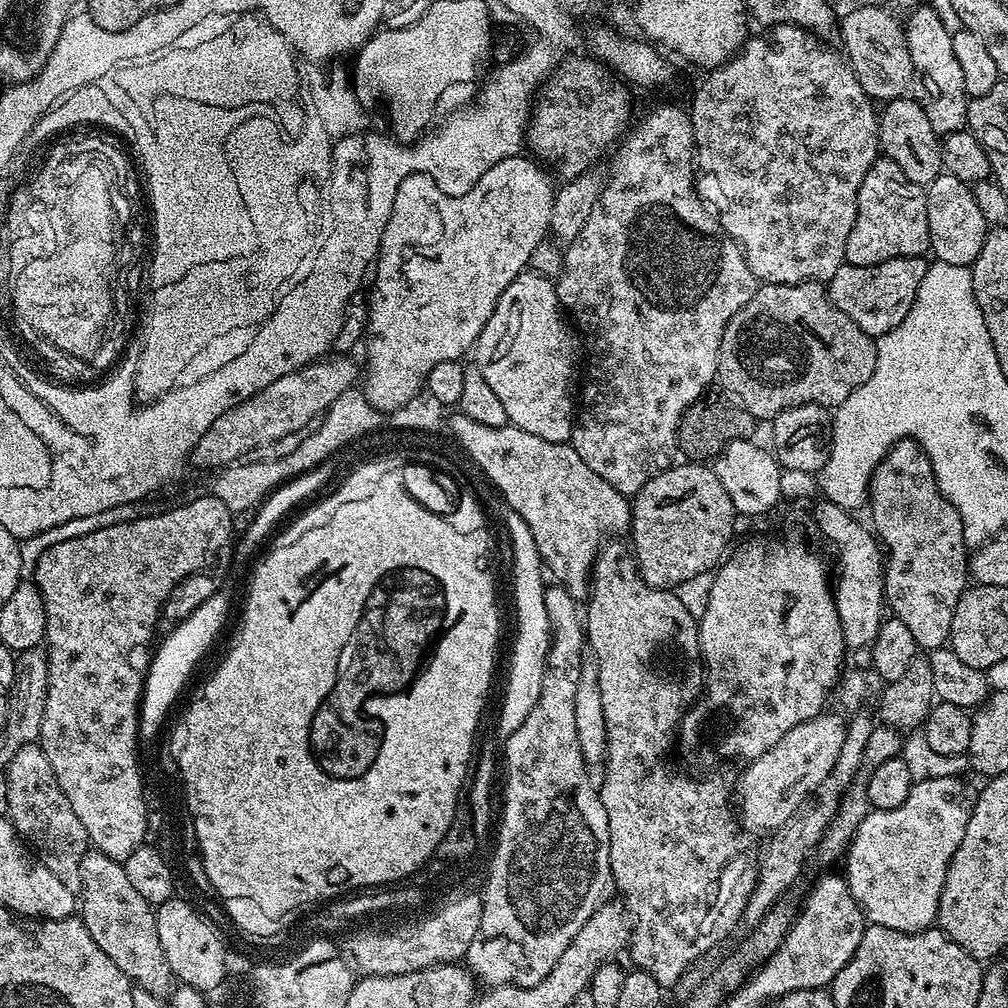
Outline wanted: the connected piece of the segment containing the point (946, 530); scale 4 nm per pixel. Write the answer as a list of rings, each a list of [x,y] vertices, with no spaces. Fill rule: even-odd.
[[[900,440],[886,453],[883,462],[872,471],[868,500],[870,508],[872,504],[871,527],[886,553],[884,598],[887,611],[910,629],[917,649],[945,647],[952,638],[958,598],[962,598],[970,584],[970,549],[964,543],[962,518],[956,507],[940,492],[930,458],[917,440]]]

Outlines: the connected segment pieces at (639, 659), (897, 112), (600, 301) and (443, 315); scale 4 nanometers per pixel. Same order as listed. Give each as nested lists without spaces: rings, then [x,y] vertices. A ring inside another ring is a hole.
[[[605,542],[601,544],[592,567],[590,595],[586,601],[586,644],[598,666],[598,686],[602,686],[602,714],[606,718],[606,742],[608,754],[604,758],[602,771],[604,781],[599,781],[598,791],[602,806],[606,806],[606,818],[610,822],[610,870],[611,883],[624,892],[622,903],[630,917],[630,952],[639,971],[650,974],[662,986],[675,986],[678,978],[697,960],[709,955],[712,947],[719,942],[716,923],[720,920],[720,879],[724,876],[724,867],[740,852],[740,832],[742,825],[734,811],[734,800],[728,797],[728,788],[720,780],[695,780],[692,776],[675,776],[668,769],[668,751],[673,751],[678,736],[680,719],[685,712],[700,699],[706,687],[706,669],[700,655],[700,626],[697,617],[676,597],[677,593],[663,588],[652,588],[640,577],[635,559],[620,544]]]
[[[914,98],[889,100],[879,109],[880,151],[887,159],[893,160],[910,178],[910,182],[926,186],[934,182],[942,174],[944,163],[940,157],[941,137],[930,126],[930,118],[926,118],[926,110]],[[884,108],[884,109],[883,109]]]
[[[668,104],[654,109],[637,126],[636,133],[629,138],[628,145],[624,148],[624,153],[617,158],[616,169],[613,170],[612,176],[610,172],[607,177],[600,200],[594,206],[590,218],[586,218],[586,226],[582,226],[578,238],[574,238],[571,244],[567,245],[564,265],[560,275],[554,280],[561,309],[571,317],[575,327],[582,333],[587,355],[588,352],[592,355],[589,360],[587,357],[586,375],[583,377],[582,391],[578,396],[580,403],[578,423],[572,429],[570,441],[572,449],[576,451],[578,458],[582,458],[582,462],[586,462],[586,466],[590,466],[590,470],[594,470],[594,474],[598,474],[598,478],[610,482],[610,486],[614,486],[614,490],[618,490],[623,496],[629,498],[635,496],[638,490],[642,490],[642,486],[646,486],[646,482],[650,482],[650,478],[654,478],[659,472],[664,472],[672,467],[674,463],[672,455],[677,455],[678,452],[676,432],[680,428],[680,419],[684,417],[684,411],[694,401],[705,395],[704,387],[711,380],[717,379],[722,334],[726,330],[730,318],[734,318],[734,314],[738,314],[738,310],[742,310],[742,306],[746,306],[746,302],[750,302],[750,298],[756,293],[758,287],[756,275],[750,270],[744,257],[744,249],[728,237],[720,227],[720,221],[712,209],[700,199],[700,193],[697,192],[695,186],[695,150],[692,118],[687,111],[671,108]]]
[[[527,155],[502,158],[466,194],[461,196],[448,196],[434,182],[434,178],[427,172],[415,172],[410,174],[398,186],[394,194],[394,206],[390,210],[390,218],[386,222],[386,228],[382,230],[380,242],[380,255],[374,261],[374,276],[376,281],[372,284],[372,293],[367,293],[368,327],[366,329],[366,345],[368,344],[368,385],[363,385],[366,398],[381,414],[389,414],[406,406],[416,396],[421,395],[422,389],[427,385],[430,370],[438,366],[438,362],[450,362],[451,360],[463,361],[464,355],[471,353],[476,347],[476,339],[482,334],[490,314],[494,314],[494,306],[498,306],[498,298],[525,271],[532,263],[534,250],[538,250],[538,242],[542,242],[548,235],[550,226],[550,210],[554,197],[554,183],[540,168],[541,165],[535,159]]]

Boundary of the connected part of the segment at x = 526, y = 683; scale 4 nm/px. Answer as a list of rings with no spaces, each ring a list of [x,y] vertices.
[[[505,511],[504,524],[512,535],[512,588],[516,591],[516,641],[512,644],[512,665],[508,668],[508,685],[504,688],[504,705],[500,708],[501,737],[508,737],[526,722],[526,714],[534,710],[538,694],[542,690],[544,663],[548,657],[548,641],[552,639],[552,627],[546,614],[544,601],[545,573],[530,534],[530,526],[522,522],[517,512]]]

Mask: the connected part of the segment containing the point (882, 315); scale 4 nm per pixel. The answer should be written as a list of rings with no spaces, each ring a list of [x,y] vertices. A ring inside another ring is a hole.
[[[924,256],[894,258],[874,266],[854,266],[845,262],[838,270],[838,274],[834,274],[834,278],[827,281],[828,296],[834,302],[834,306],[838,306],[838,310],[842,310],[842,314],[854,318],[856,325],[865,334],[875,338],[894,330],[894,326],[898,326],[898,322],[902,322],[902,318],[906,318],[906,314],[910,314],[910,306],[914,306],[918,286],[922,286],[922,278],[926,278],[928,265],[929,261]]]

